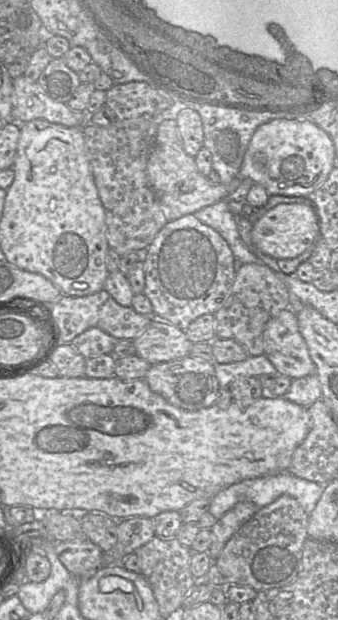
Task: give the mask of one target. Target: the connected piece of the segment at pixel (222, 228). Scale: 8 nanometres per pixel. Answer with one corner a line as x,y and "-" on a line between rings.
238,197
221,200
213,205
204,207
195,212
196,218
216,230
228,243
234,257
242,264
263,263
256,257
242,241
235,216
228,207
228,201
239,202

